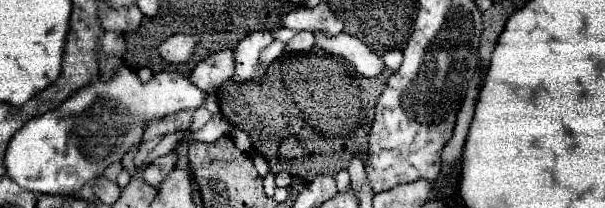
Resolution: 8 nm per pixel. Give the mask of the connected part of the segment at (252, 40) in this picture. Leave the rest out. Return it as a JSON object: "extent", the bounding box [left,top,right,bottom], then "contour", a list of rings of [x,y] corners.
{"extent":[235,31,273,81],"contour":[[[257,31],[257,33],[249,33],[249,37],[245,37],[235,51],[235,81],[247,81],[253,79],[253,75],[257,73],[259,67],[259,57],[261,51],[273,43],[273,35],[269,31]]]}

